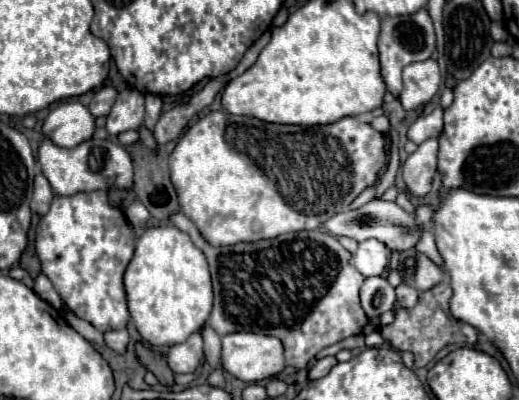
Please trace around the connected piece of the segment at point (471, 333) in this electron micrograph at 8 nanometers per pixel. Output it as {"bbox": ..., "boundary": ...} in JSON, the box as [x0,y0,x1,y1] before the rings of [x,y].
{"bbox":[380,282,478,368],"boundary":[[[440,282],[438,286],[426,290],[420,294],[420,300],[414,308],[406,310],[398,310],[396,318],[392,324],[380,328],[382,338],[394,348],[394,350],[408,350],[414,354],[414,364],[416,368],[426,366],[444,346],[448,344],[466,344],[466,346],[474,346],[478,340],[478,332],[476,328],[472,328],[470,324],[464,324],[460,320],[456,320],[450,314],[448,308],[448,300],[452,296],[452,288],[446,282]]]}

